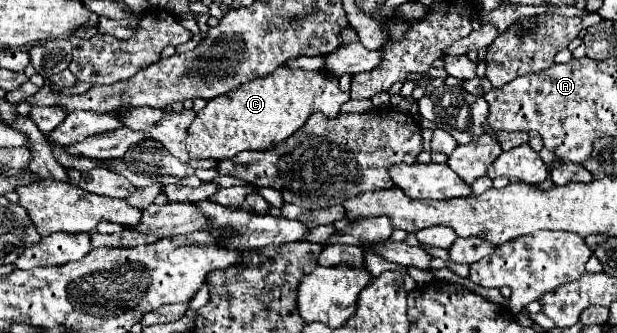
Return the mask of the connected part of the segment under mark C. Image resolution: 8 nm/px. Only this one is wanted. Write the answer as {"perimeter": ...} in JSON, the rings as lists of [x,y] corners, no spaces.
{"perimeter":[[[277,67],[271,75],[243,83],[237,89],[207,101],[189,127],[187,151],[195,159],[227,159],[245,149],[265,151],[291,137],[311,113],[321,111],[327,117],[337,117],[339,107],[349,101],[351,75],[331,77],[325,71]]]}

